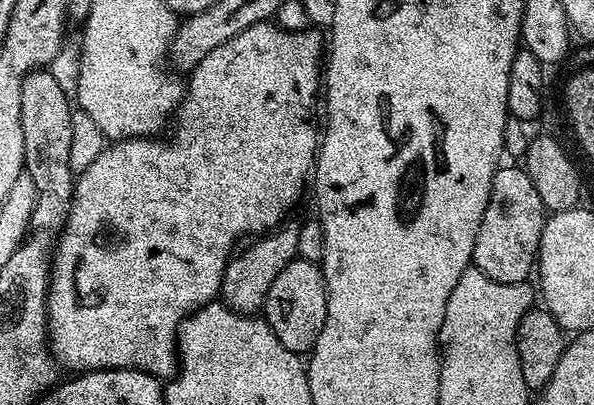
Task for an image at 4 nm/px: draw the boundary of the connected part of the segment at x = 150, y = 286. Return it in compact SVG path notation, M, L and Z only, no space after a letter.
M264 22L249 26L249 30L241 30L241 34L237 34L233 38L229 38L229 42L225 42L221 46L217 46L217 50L212 50L210 54L205 54L205 58L201 58L201 62L186 77L185 91L183 101L179 103L179 107L173 117L173 127L170 129L171 137L168 140L159 140L163 138L148 138L145 136L135 136L132 140L117 140L110 146L104 147L103 153L94 160L88 168L82 169L78 173L75 181L75 195L71 201L71 209L67 211L67 221L63 223L63 231L58 237L57 243L53 249L53 263L51 265L51 286L47 290L47 334L49 337L49 347L52 356L60 365L63 364L75 374L85 372L99 372L103 368L132 368L138 372L147 372L156 378L174 377L179 371L179 328L183 325L183 321L187 319L191 313L196 312L199 308L203 308L206 304L212 303L220 295L223 287L223 275L227 269L227 263L231 261L233 253L236 251L238 242L242 236L246 238L255 238L260 234L266 234L282 225L288 219L287 216L295 208L295 203L303 196L303 187L308 187L309 177L312 175L317 153L321 143L321 128L315 125L315 103L321 100L321 65L325 60L325 36L322 31L311 30L315 32L306 32L300 30L290 32L285 28L280 28L278 23Z

